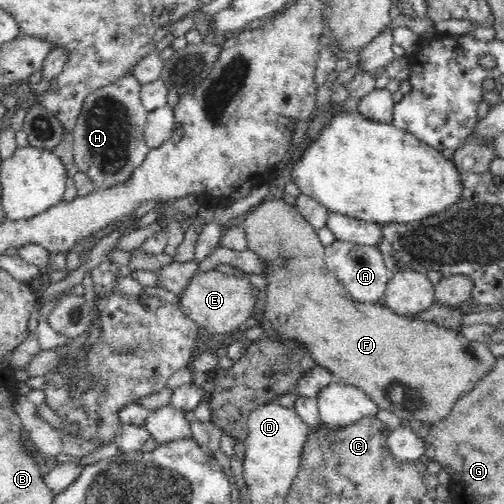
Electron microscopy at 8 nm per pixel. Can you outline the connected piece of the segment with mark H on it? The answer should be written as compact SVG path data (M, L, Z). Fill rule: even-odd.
M133 74L96 90L93 94L90 94L89 98L86 98L84 106L82 106L82 113L78 116L77 126L72 133L74 137L73 153L79 171L85 173L93 182L93 192L106 190L106 188L112 188L118 183L130 180L133 172L139 166L142 166L151 150L144 137L148 114L149 112L142 103L141 85Z

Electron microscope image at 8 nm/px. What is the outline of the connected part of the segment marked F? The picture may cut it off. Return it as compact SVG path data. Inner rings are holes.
M268 197L256 208L253 208L247 213L242 218L242 222L242 229L248 239L248 249L258 253L262 259L268 261L268 272L266 272L264 277L260 280L264 291L261 306L263 314L260 315L259 318L269 321L271 328L278 332L280 337L306 343L306 346L312 351L314 359L318 361L318 364L326 367L343 384L355 386L358 390L361 390L372 402L374 402L378 410L390 410L390 412L394 412L394 414L398 416L403 424L411 425L414 428L419 426L436 426L438 422L442 422L446 416L450 416L450 412L452 412L452 409L456 406L456 402L458 402L460 398L465 397L466 394L470 394L470 392L472 392L472 390L496 368L498 357L490 352L490 348L488 348L484 342L471 342L464 338L459 332L442 328L433 322L419 321L412 318L412 316L396 314L382 302L362 303L352 300L350 294L343 288L342 283L328 270L325 260L326 247L322 245L320 239L318 239L317 230L303 217L298 207L292 206L292 204L286 204L282 199L274 200Z

